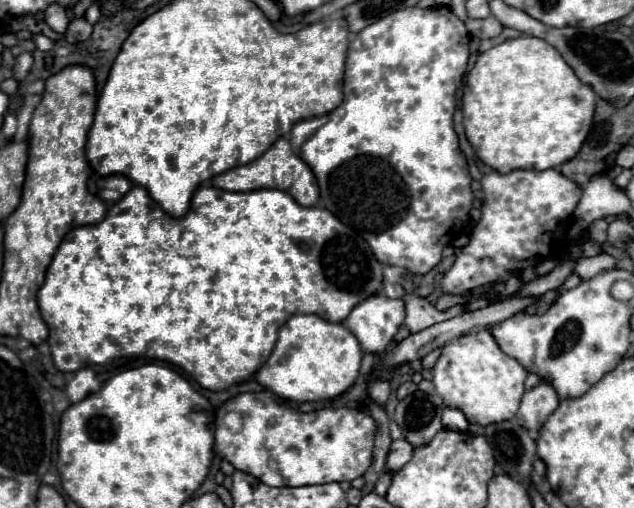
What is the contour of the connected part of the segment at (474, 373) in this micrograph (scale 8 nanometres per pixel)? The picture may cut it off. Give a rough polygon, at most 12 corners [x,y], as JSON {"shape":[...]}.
{"shape":[[489,328],[443,346],[431,382],[487,426],[511,420],[527,370]]}

